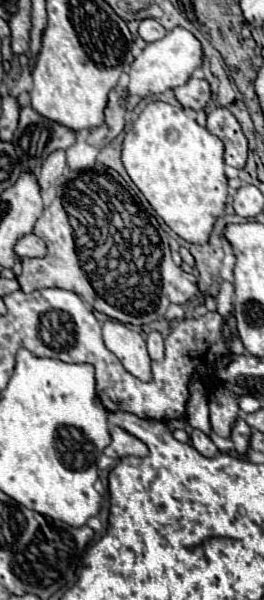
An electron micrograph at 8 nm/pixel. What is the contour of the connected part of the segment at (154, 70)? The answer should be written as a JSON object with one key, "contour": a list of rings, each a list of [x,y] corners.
{"contour":[[[174,28],[170,30],[162,40],[150,42],[146,44],[146,48],[140,52],[140,56],[134,58],[132,66],[130,66],[130,82],[126,88],[126,102],[130,104],[132,96],[154,96],[154,94],[162,94],[170,88],[182,86],[184,82],[188,82],[190,74],[202,64],[202,46],[200,42],[184,28]]]}

